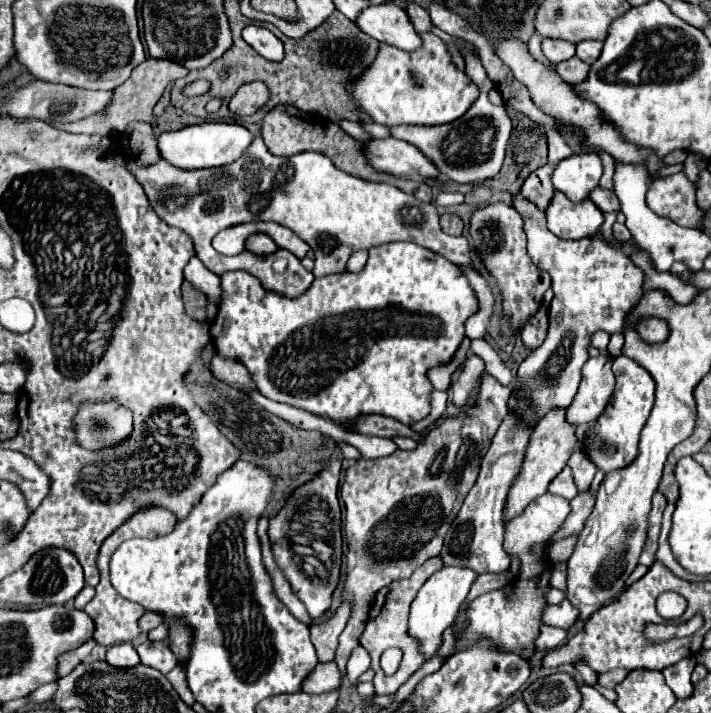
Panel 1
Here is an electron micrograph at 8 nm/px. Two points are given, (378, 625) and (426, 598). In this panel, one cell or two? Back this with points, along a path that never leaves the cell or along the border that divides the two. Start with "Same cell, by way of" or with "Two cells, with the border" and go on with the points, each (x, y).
Two cells, with the border (424, 662), (417, 649), (416, 640), (408, 634), (410, 606), (423, 583), (444, 566)

